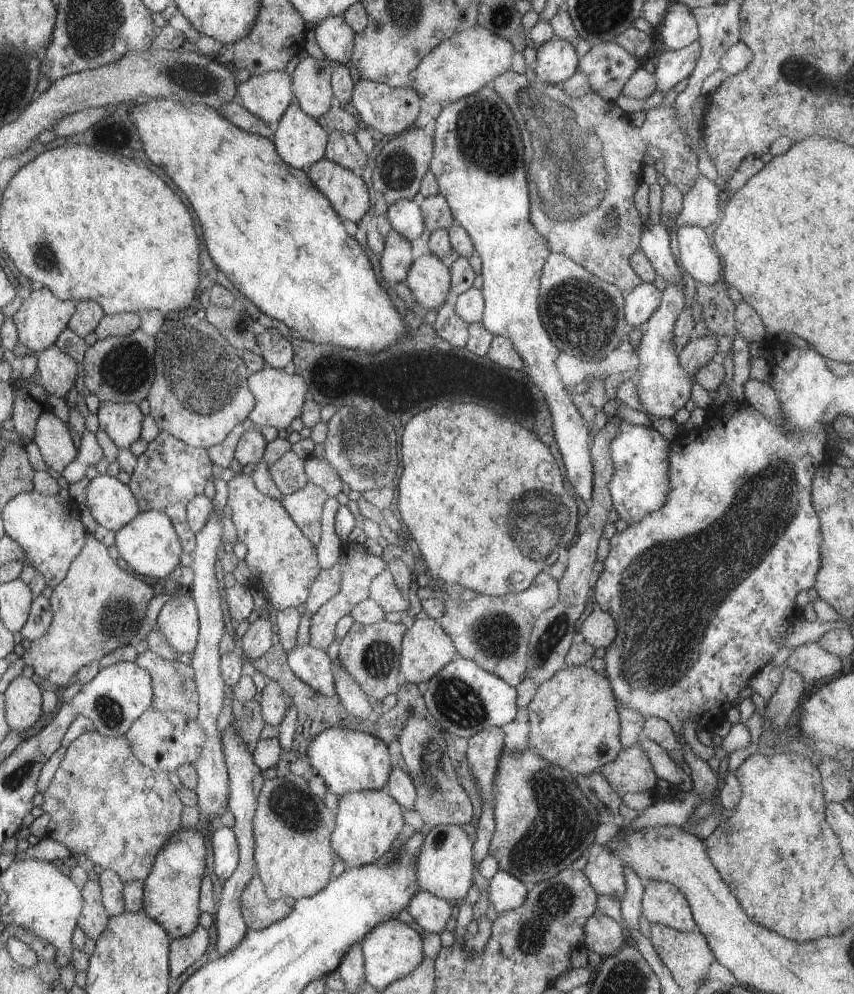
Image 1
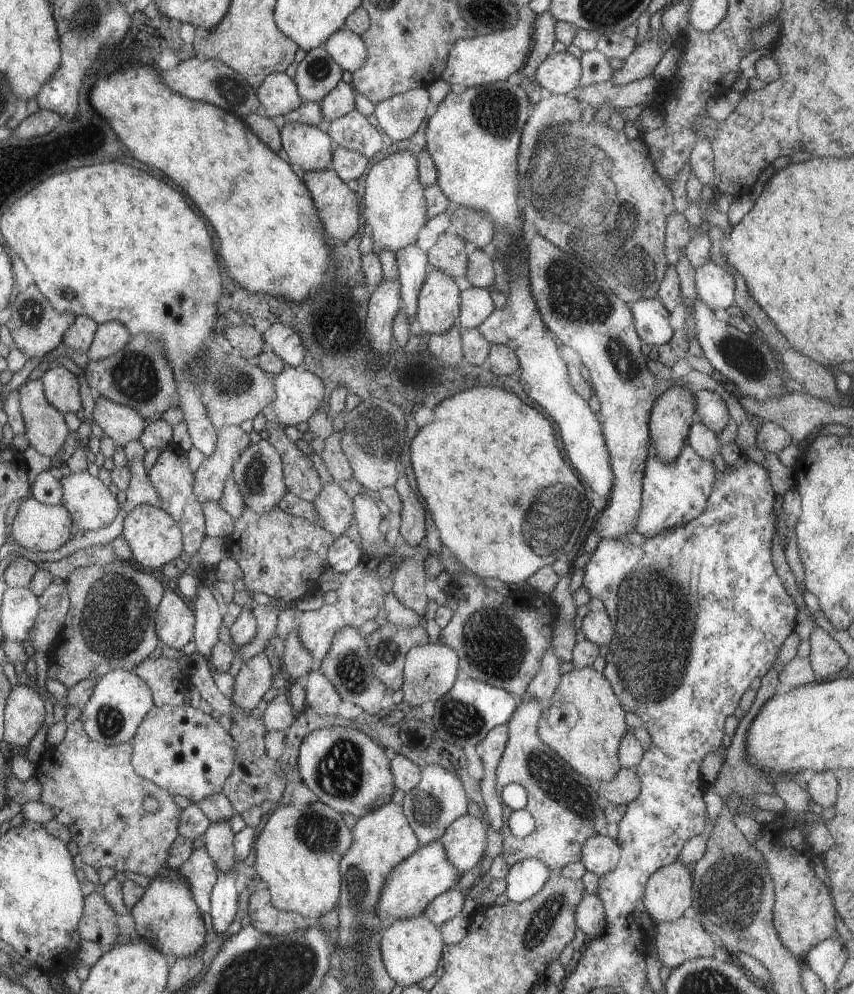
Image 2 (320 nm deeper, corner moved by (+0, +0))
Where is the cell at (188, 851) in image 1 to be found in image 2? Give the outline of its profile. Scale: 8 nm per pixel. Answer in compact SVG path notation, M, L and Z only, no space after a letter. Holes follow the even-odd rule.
M166 868L162 877L156 876L152 879L143 897L131 908L131 914L139 936L151 947L156 947L174 958L189 957L202 951L206 938L204 920L200 918L201 910L198 907L191 887L178 868Z

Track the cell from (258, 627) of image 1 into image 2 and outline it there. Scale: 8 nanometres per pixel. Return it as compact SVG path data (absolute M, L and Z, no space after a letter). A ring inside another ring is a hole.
M264 652L239 666L231 699L235 705L248 712L256 708L262 696L270 690L273 680L272 666Z

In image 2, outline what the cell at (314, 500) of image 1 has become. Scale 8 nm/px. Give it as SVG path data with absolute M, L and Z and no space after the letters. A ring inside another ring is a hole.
M336 481L324 485L312 502L321 518L320 524L336 537L344 536L344 532L355 523L354 500Z

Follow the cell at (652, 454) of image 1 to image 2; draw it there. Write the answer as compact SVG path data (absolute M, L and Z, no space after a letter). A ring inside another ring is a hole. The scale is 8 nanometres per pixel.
M688 443L673 463L660 462L652 454L645 466L636 531L649 539L697 519L705 511L717 472L712 462L702 459Z

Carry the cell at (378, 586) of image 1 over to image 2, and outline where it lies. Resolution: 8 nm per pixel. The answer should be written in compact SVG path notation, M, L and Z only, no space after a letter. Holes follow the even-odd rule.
M405 558L393 572L393 593L396 598L421 617L429 602L426 596L426 580L424 561L418 558Z

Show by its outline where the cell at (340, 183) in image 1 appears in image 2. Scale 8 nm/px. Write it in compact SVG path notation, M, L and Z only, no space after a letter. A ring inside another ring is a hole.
M332 168L325 171L306 171L303 179L316 207L318 218L323 223L323 231L328 232L325 235L335 243L350 241L356 236L361 217L358 198L348 188L347 183L336 174L336 171Z

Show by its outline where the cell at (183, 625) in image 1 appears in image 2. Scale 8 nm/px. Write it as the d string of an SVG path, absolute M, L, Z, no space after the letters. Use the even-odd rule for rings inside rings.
M168 589L155 618L159 642L181 650L195 634L194 615L188 604L176 592Z

